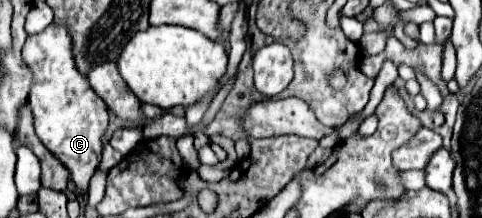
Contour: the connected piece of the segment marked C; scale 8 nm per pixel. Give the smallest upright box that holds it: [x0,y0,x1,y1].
[22,25,108,197]

